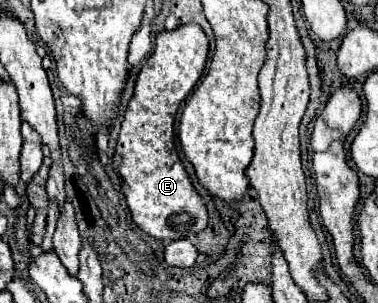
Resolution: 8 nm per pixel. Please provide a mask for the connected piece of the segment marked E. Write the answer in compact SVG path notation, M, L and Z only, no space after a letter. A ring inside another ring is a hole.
M197 24L159 32L155 50L137 76L135 94L129 100L121 122L113 168L121 178L121 190L133 222L157 240L181 240L207 226L207 208L179 160L173 132L179 104L201 78L207 54L209 40Z

